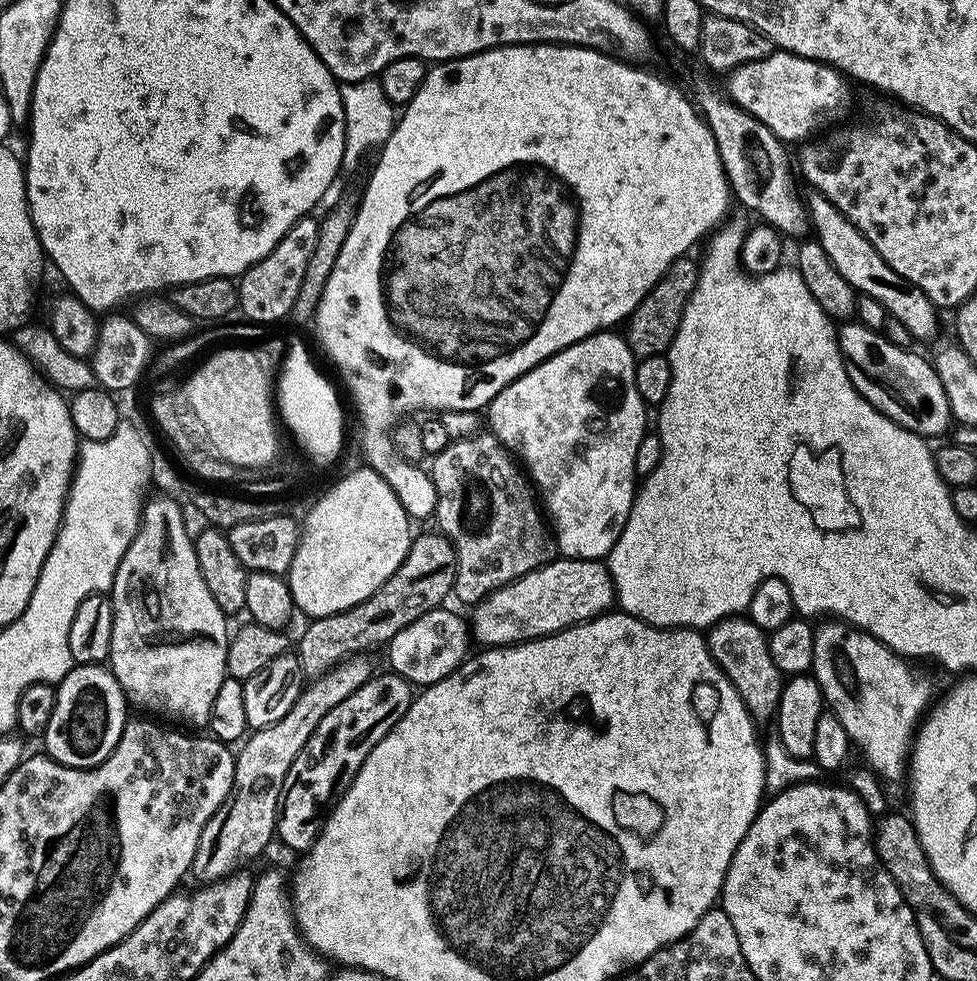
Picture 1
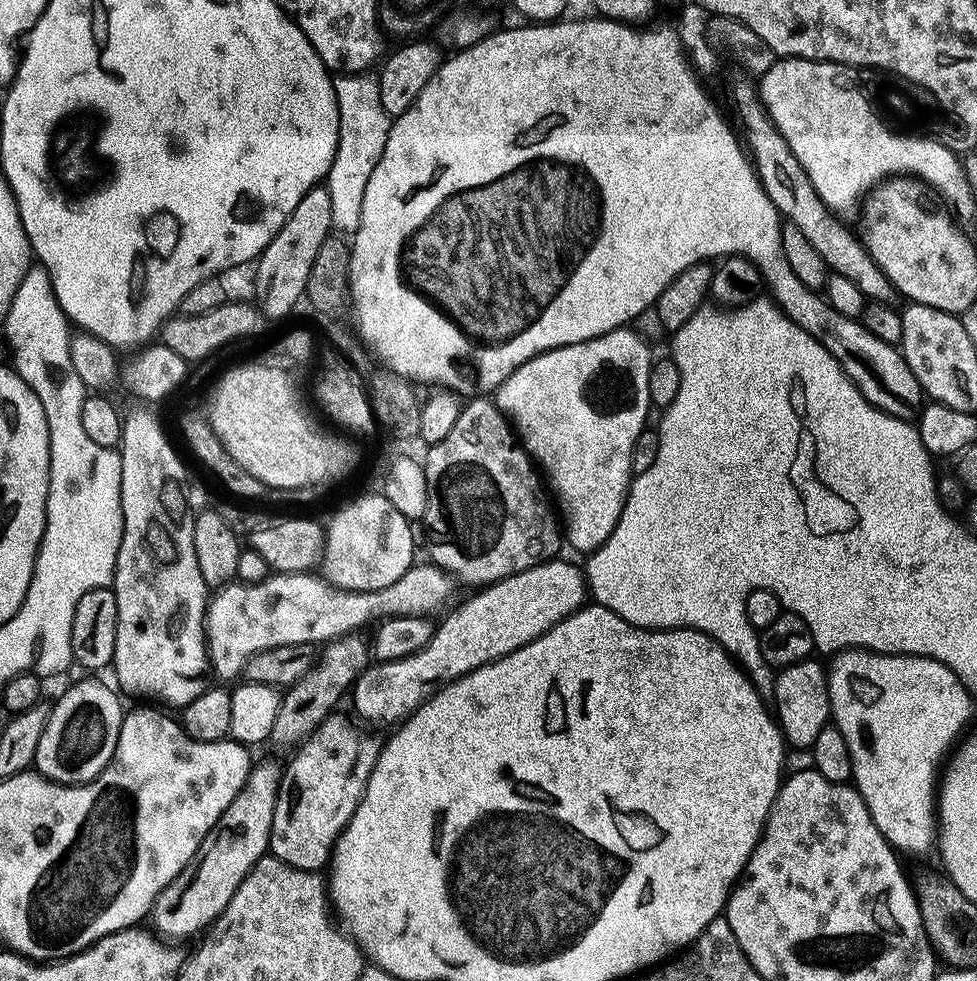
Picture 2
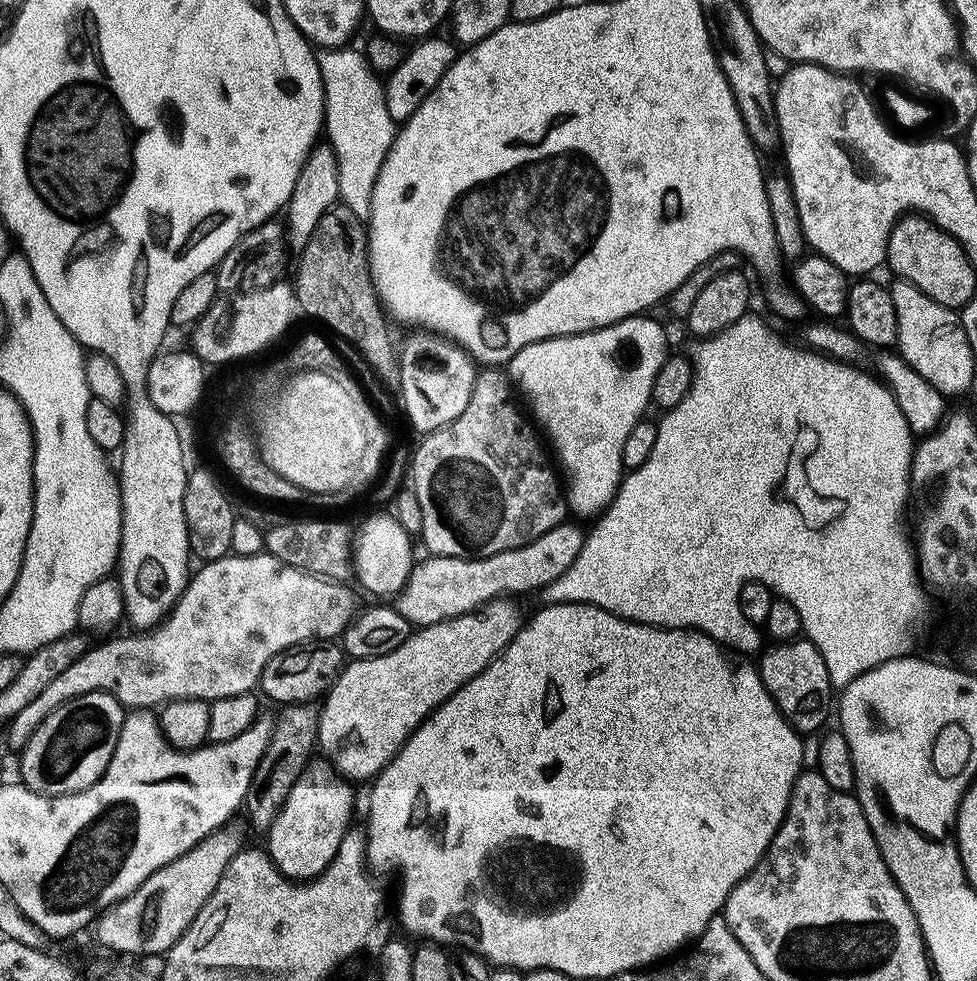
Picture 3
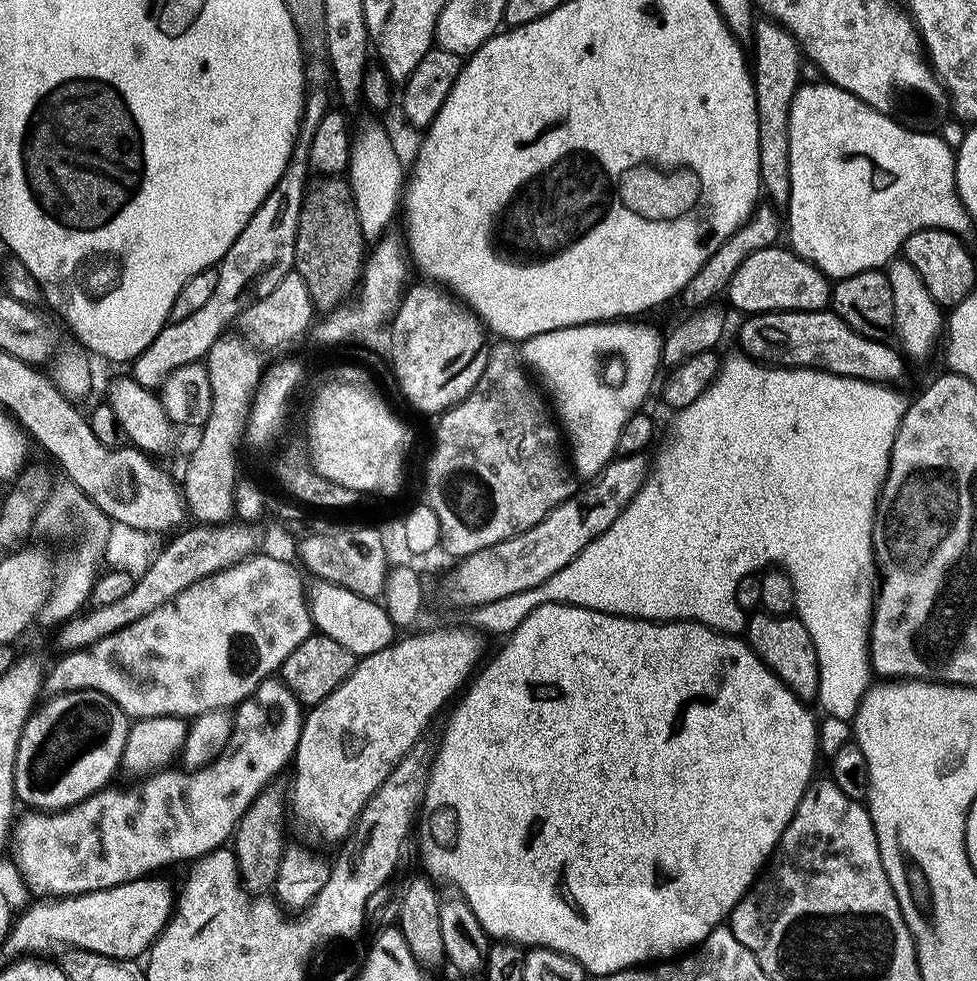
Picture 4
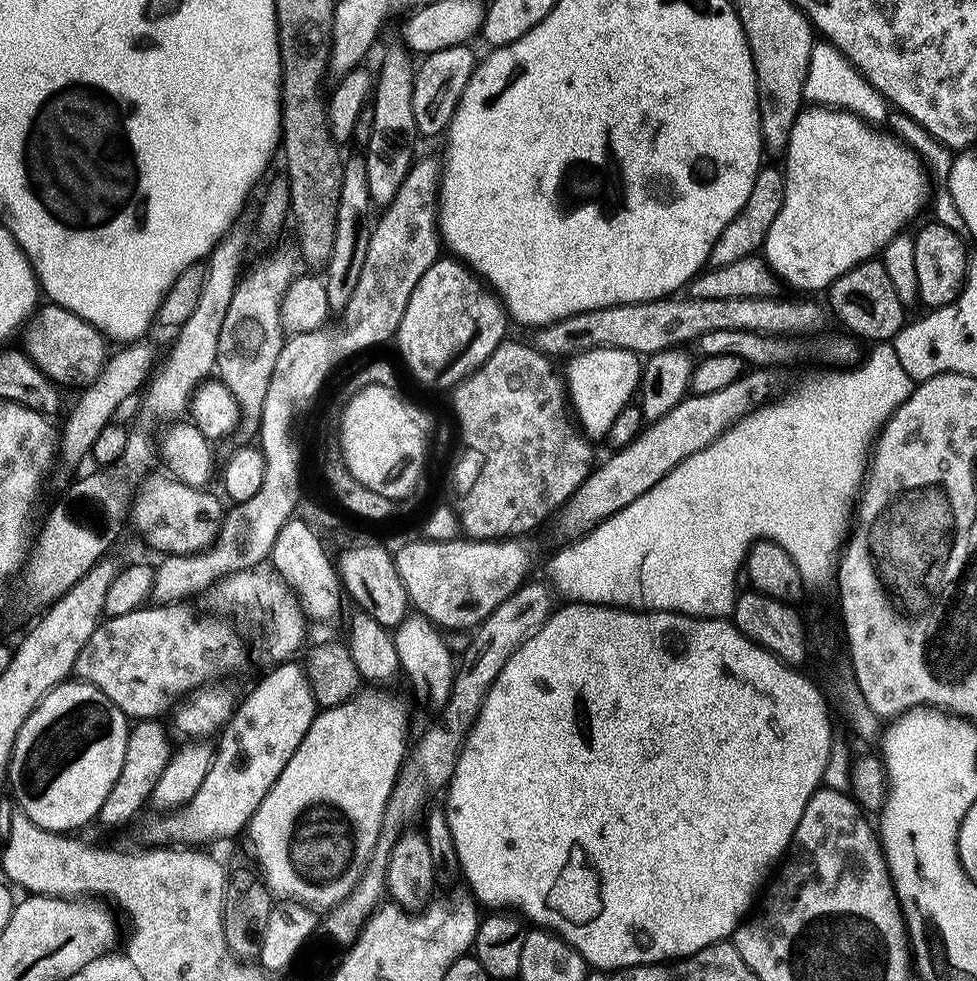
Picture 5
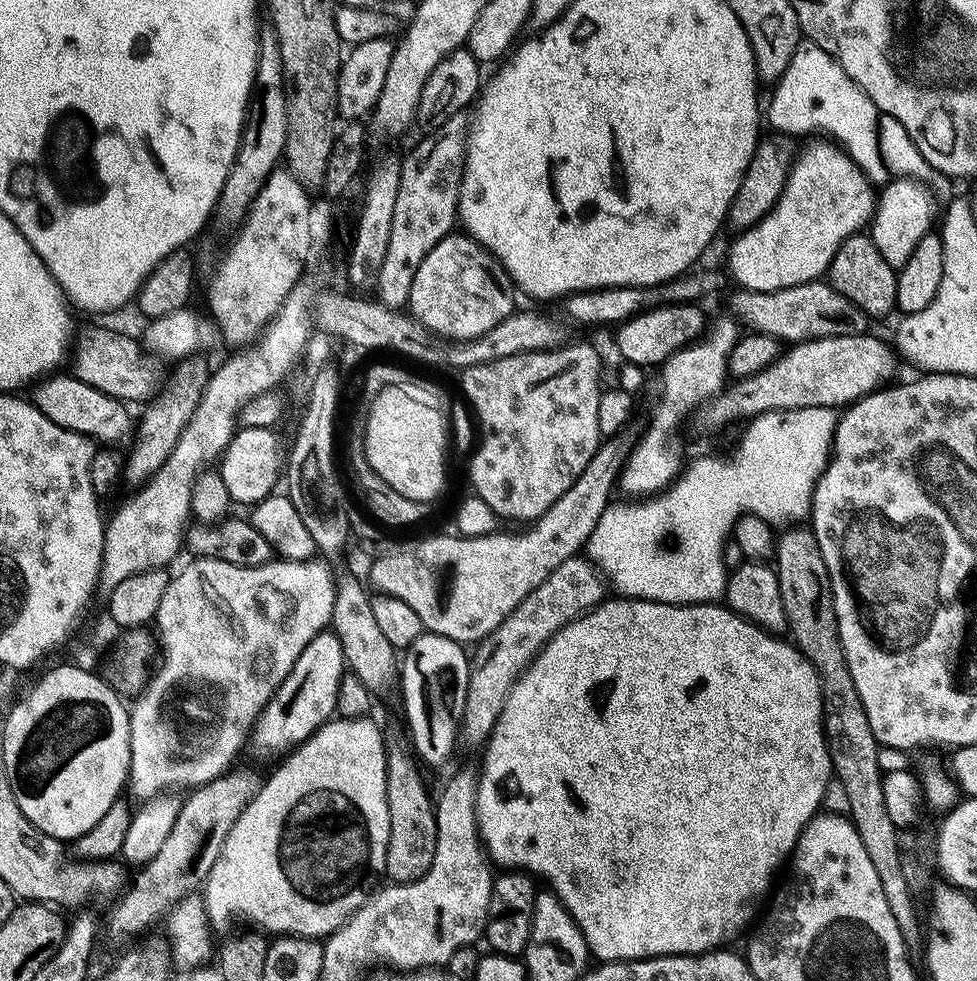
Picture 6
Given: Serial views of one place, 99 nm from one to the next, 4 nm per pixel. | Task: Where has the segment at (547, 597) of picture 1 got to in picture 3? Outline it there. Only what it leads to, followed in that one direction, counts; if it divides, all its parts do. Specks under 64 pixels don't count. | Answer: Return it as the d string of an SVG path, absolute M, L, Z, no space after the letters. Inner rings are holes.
M508 598L491 600L483 608L467 612L425 628L416 628L390 654L375 656L369 660L349 659L340 669L331 688L323 697L318 726L319 751L324 751L323 759L336 769L341 777L349 781L371 781L398 754L398 750L408 741L410 734L446 698L450 698L470 678L474 678L498 653L519 634L522 616Z

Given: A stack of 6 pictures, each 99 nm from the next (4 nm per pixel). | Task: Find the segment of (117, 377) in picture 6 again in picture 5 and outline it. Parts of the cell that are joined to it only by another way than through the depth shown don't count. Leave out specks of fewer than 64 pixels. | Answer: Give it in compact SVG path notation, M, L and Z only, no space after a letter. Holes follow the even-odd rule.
M51 302L45 303L24 325L23 336L22 351L40 367L42 374L46 374L58 386L69 384L70 387L76 388L75 390L83 390L94 383L98 376L102 374L104 365L110 355L110 348L108 348L110 347L110 341L99 328L95 328L93 324L86 322L86 318L78 318L78 314Z

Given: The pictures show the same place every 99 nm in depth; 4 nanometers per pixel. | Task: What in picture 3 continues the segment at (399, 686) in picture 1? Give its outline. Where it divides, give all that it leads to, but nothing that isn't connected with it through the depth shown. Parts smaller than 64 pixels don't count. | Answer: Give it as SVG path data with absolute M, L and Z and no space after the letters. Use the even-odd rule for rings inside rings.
M327 762L316 763L309 763L298 778L298 782L294 782L294 786L290 790L278 818L274 818L274 822L266 833L266 839L268 839L266 851L270 859L276 864L276 869L283 876L287 876L289 880L297 882L315 880L321 872L326 870L326 866L330 866L334 854L338 854L338 846L342 842L342 838L347 834L350 825L353 823L353 785L341 779L331 764Z

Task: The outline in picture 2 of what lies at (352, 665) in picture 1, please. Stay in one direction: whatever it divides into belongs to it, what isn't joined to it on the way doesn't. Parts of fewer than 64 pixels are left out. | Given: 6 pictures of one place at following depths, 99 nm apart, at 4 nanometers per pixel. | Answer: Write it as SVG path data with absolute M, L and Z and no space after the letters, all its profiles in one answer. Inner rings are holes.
M272 760L253 763L247 782L242 790L238 790L234 802L226 806L216 825L208 831L196 856L157 894L152 903L151 927L161 937L182 942L180 940L195 932L203 933L230 902L234 890L246 878L246 874L269 851L281 775L281 765L276 765Z

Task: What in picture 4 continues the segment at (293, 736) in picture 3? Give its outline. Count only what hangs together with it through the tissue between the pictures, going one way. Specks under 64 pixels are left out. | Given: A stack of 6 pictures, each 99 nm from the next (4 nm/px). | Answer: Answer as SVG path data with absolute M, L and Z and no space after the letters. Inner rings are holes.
M277 778L267 784L242 814L236 823L236 831L230 840L230 847L236 853L236 868L240 872L240 882L249 894L264 894L276 883L278 866L284 854L286 841L280 830L280 823L286 820L286 809L290 804L290 788L283 779Z

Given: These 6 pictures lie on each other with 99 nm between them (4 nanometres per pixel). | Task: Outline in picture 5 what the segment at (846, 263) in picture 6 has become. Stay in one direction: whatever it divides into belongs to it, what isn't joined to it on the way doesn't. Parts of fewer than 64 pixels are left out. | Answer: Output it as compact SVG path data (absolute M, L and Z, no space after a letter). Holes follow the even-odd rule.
M883 259L863 260L858 266L846 270L826 289L827 307L831 315L845 324L851 335L864 342L891 342L906 323L906 306L894 290L894 282L886 274Z

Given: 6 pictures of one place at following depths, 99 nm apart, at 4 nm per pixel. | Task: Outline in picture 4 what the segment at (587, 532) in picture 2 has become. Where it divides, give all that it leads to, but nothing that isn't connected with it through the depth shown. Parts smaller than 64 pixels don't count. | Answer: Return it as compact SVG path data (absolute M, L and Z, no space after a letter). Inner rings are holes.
M640 322L580 324L576 328L534 334L522 344L524 363L537 377L540 375L544 379L543 387L554 405L555 415L570 449L570 463L575 475L579 479L581 476L584 482L597 477L613 461L622 426L626 426L632 415L645 407L644 399L656 380L656 371L662 368L661 334L636 323Z

